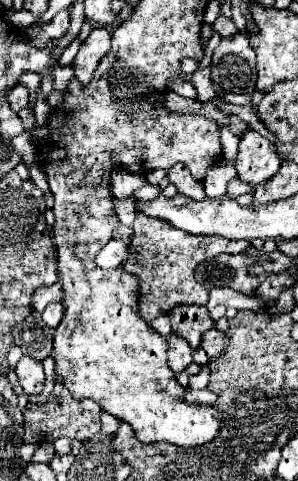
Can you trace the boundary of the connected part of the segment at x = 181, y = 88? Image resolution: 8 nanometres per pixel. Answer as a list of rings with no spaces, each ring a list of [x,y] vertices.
[[[174,81],[170,85],[170,89],[174,93],[178,93],[178,95],[182,95],[182,97],[190,97],[190,99],[196,97],[196,89],[194,89],[194,85],[190,81]]]

